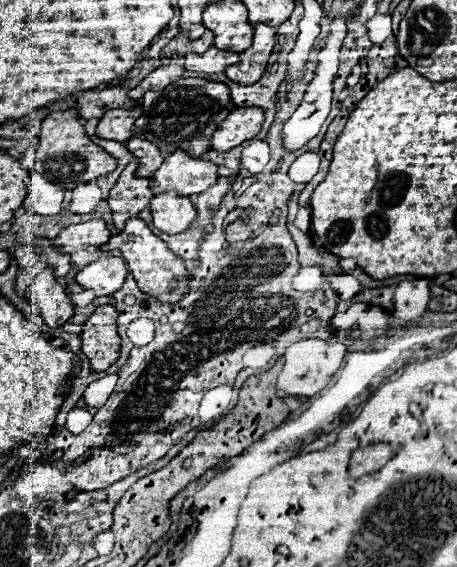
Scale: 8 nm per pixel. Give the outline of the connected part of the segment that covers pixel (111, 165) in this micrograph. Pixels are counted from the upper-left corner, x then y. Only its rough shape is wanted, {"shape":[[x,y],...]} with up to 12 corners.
{"shape":[[76,110],[44,118],[34,170],[72,190],[116,168]]}

